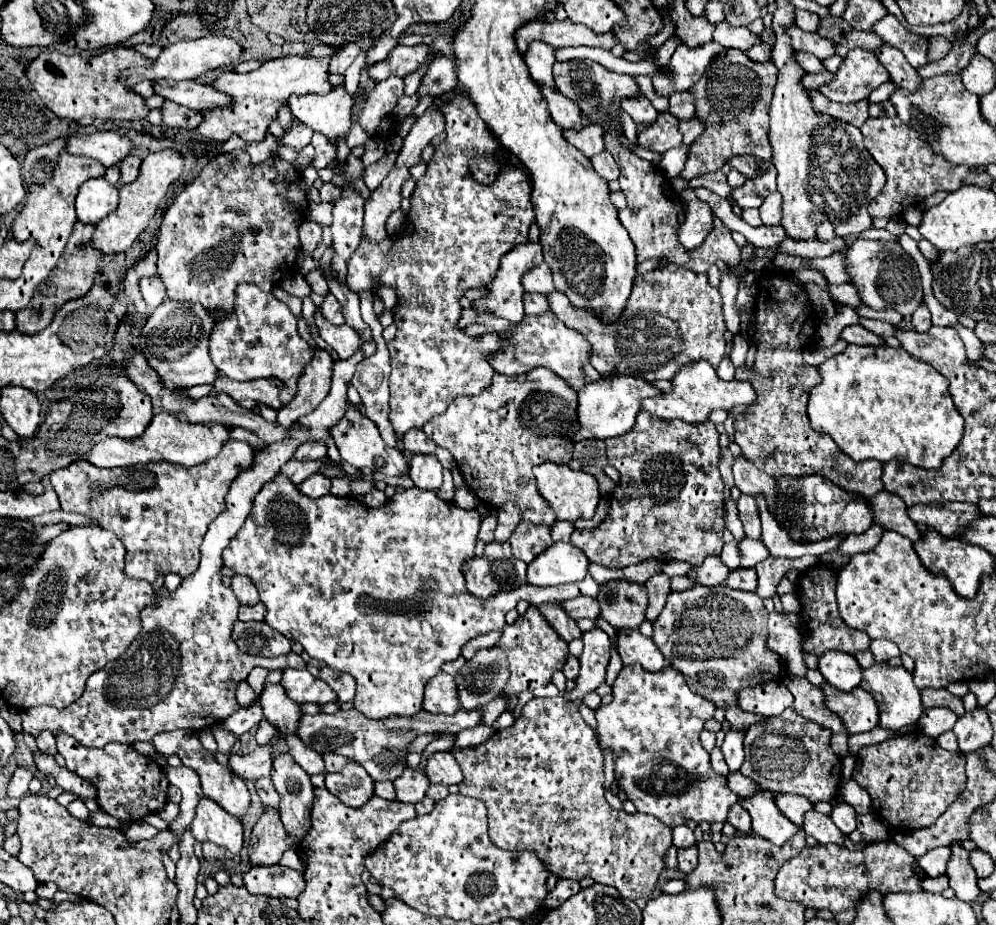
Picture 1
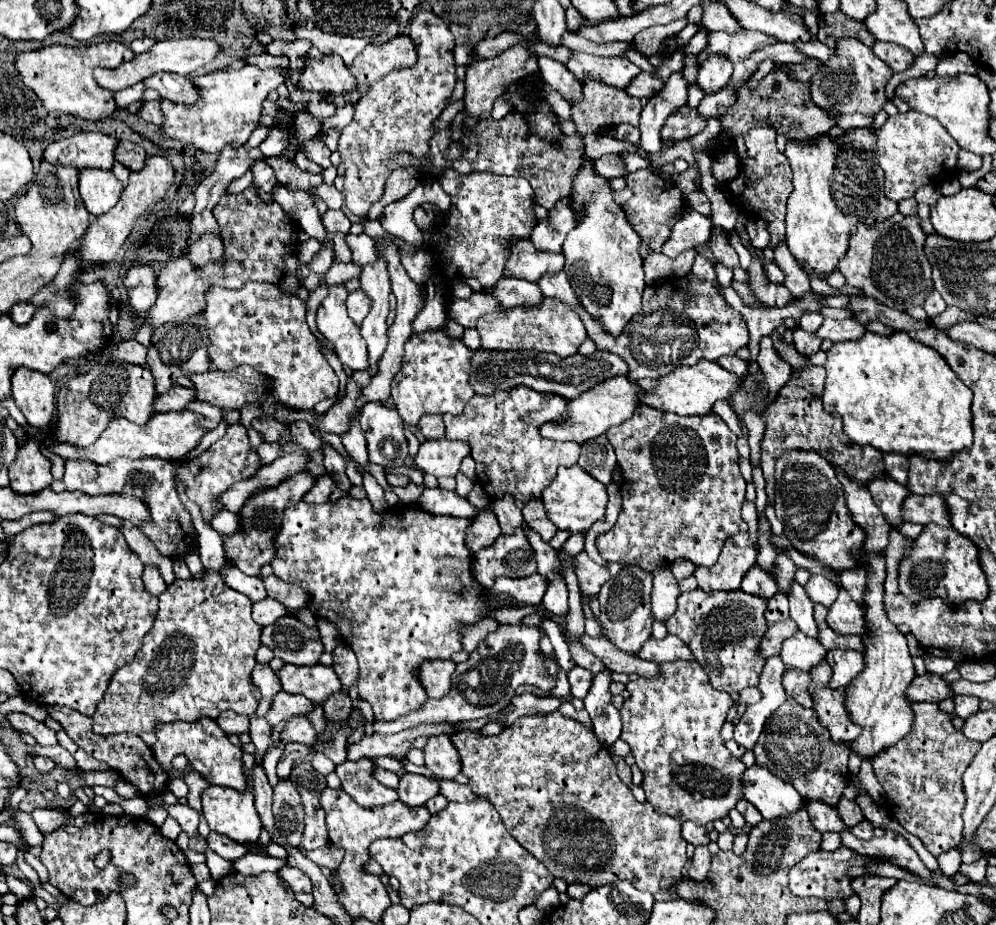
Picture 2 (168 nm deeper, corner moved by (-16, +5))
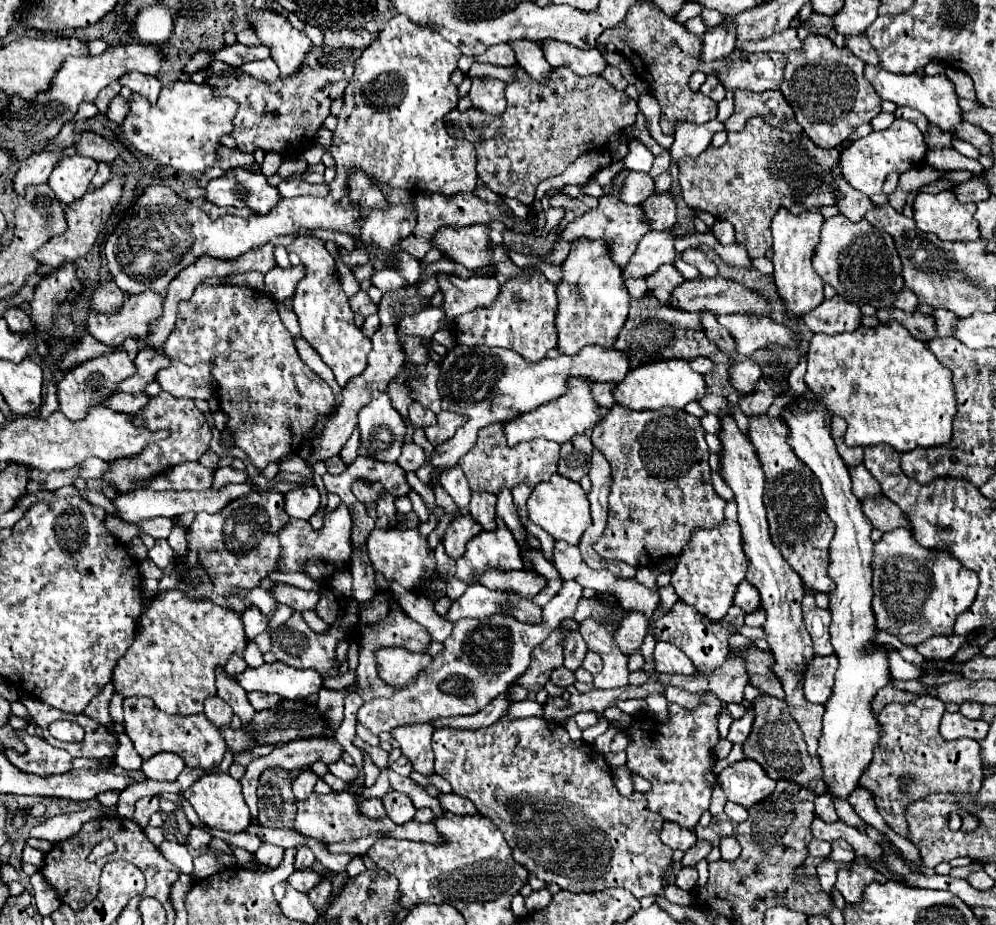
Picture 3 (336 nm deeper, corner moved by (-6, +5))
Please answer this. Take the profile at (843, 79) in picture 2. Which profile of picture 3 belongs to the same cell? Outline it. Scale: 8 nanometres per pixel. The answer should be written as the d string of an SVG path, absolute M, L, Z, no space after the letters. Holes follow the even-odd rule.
M810 34L802 50L788 52L788 64L782 80L782 94L794 108L798 124L806 136L820 148L834 148L846 140L852 130L864 122L872 122L880 114L880 96L864 76L864 66L848 48L834 46L826 36Z

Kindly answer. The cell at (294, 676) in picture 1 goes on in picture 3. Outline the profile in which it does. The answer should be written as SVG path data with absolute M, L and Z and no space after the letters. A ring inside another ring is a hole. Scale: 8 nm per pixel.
M282 662L262 664L260 668L246 668L236 676L238 684L246 692L270 692L288 700L306 698L310 694L320 692L322 676L314 670L298 670L290 668Z

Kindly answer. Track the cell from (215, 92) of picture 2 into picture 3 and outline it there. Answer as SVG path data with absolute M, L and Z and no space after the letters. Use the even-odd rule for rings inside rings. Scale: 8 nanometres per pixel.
M176 80L162 88L156 104L150 104L144 96L132 94L130 114L122 124L122 132L136 150L152 156L160 164L190 174L202 174L220 160L220 138L232 134L238 104L230 102L232 100L214 100L214 88L210 88L208 82L196 84L192 80Z

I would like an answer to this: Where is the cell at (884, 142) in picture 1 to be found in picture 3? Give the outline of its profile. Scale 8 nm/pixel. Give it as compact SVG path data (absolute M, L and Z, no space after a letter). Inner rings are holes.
M894 120L894 124L882 132L872 132L856 142L852 142L850 148L844 150L844 154L840 156L840 164L842 164L842 174L846 176L846 180L860 192L872 196L872 194L880 194L882 186L886 182L886 176L890 172L910 172L914 168L920 168L926 160L926 138L924 134L918 130L918 126L910 120Z

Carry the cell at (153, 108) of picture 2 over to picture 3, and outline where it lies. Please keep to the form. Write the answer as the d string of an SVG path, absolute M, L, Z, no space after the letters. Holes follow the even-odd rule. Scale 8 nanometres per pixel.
M116 96L116 98L110 102L108 118L110 118L112 122L116 122L116 124L122 124L122 122L126 120L128 112L130 112L130 104L128 104L128 100L122 98L122 96Z

